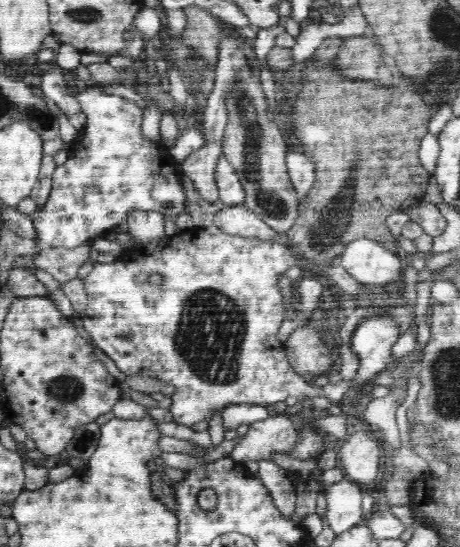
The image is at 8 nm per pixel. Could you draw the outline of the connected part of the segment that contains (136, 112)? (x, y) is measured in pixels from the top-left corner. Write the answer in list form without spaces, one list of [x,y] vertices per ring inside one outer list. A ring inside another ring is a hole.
[[[68,86],[68,94],[73,96],[86,114],[86,125],[69,152],[68,161],[59,166],[53,174],[53,188],[44,206],[37,208],[30,216],[35,226],[38,248],[76,248],[89,245],[92,240],[103,237],[106,231],[116,231],[119,224],[125,223],[134,210],[154,210],[169,220],[175,221],[185,211],[186,192],[178,180],[177,161],[171,157],[169,149],[162,144],[145,140],[141,127],[143,110],[136,103],[104,94],[101,89],[76,89]]]

